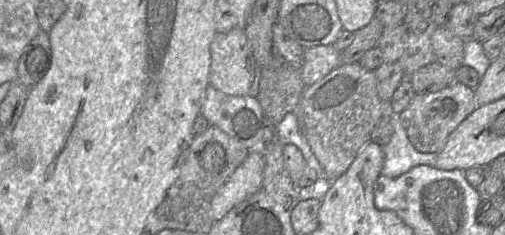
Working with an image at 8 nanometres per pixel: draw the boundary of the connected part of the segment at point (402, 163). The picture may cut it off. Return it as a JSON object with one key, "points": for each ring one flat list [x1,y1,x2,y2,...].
{"points":[[399,114,390,115,393,134,388,144,383,148,384,164,381,175,388,178,397,178,412,168,420,165,434,167,437,153,421,153,410,143,400,122]]}

